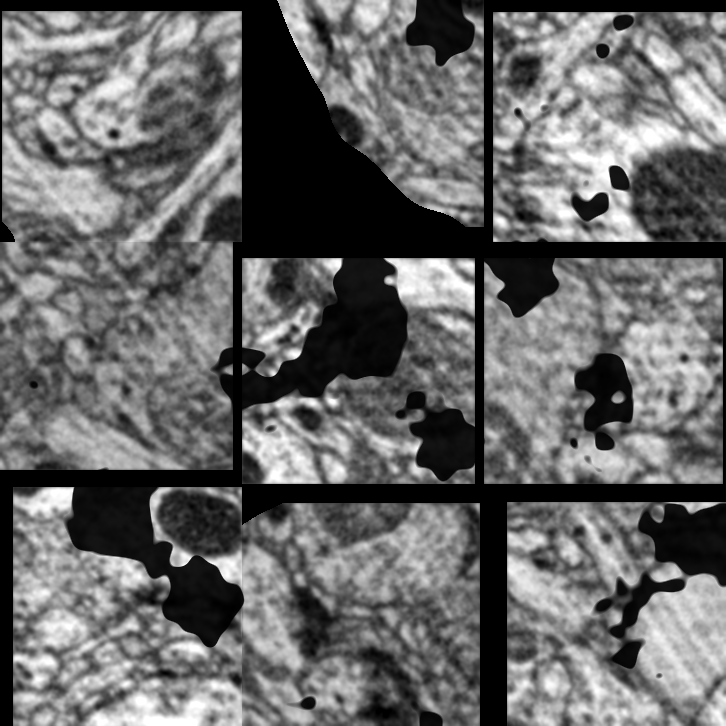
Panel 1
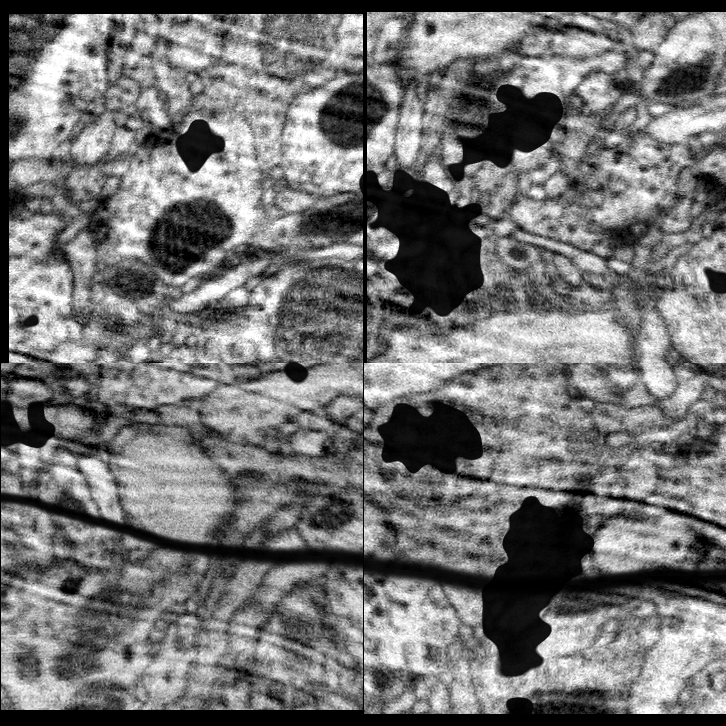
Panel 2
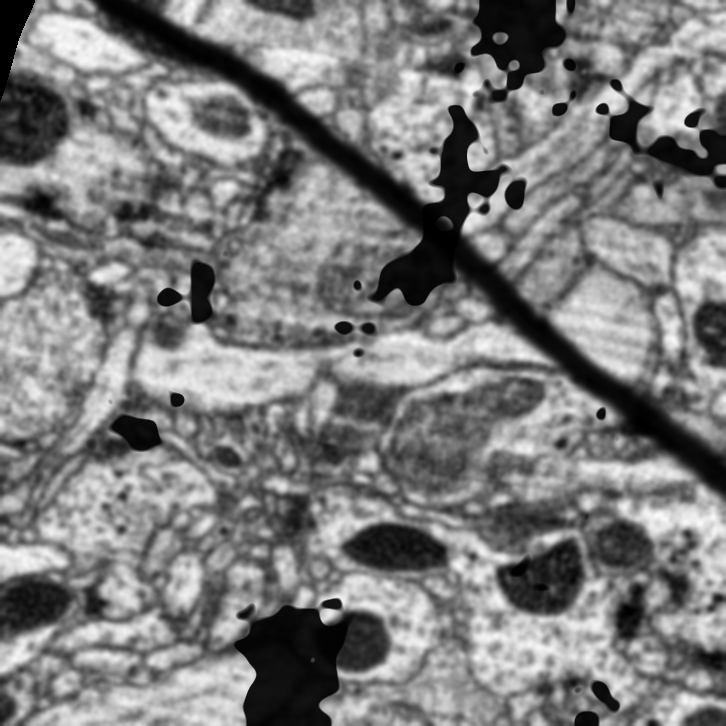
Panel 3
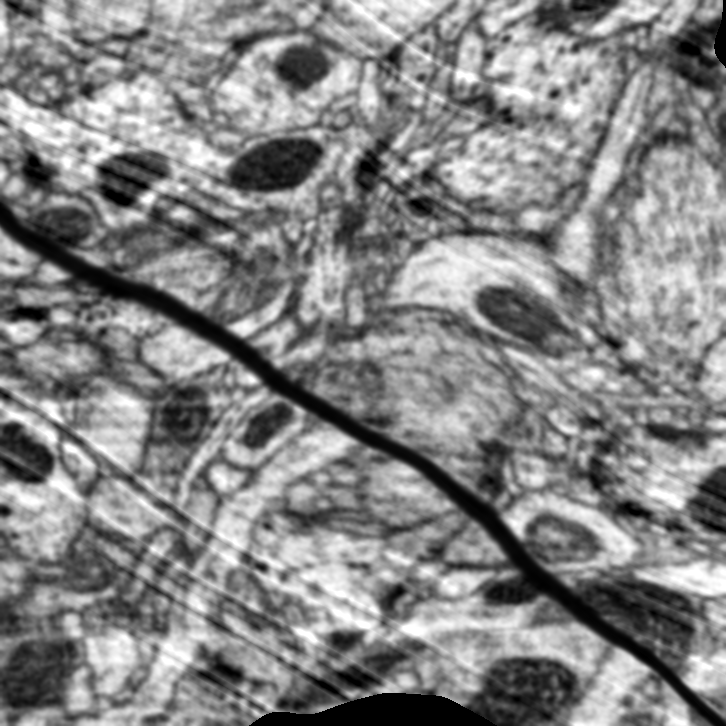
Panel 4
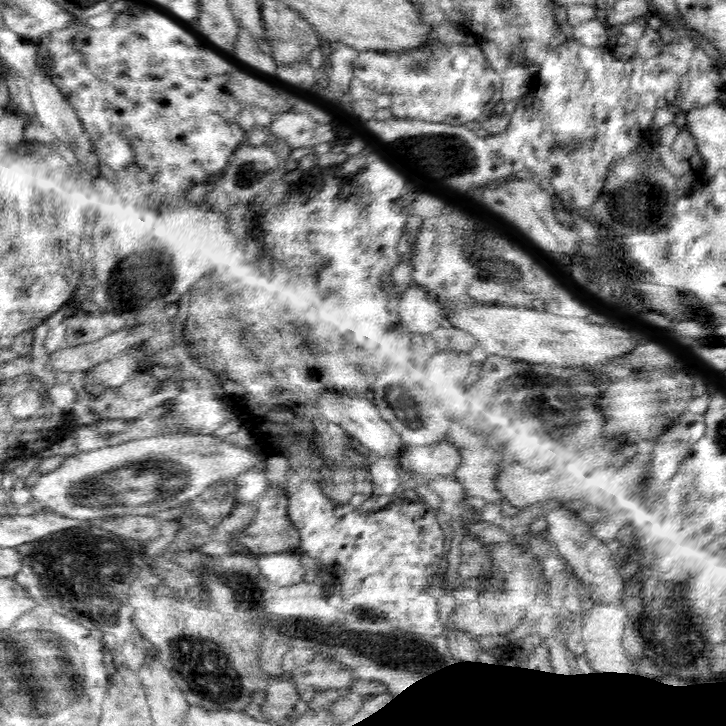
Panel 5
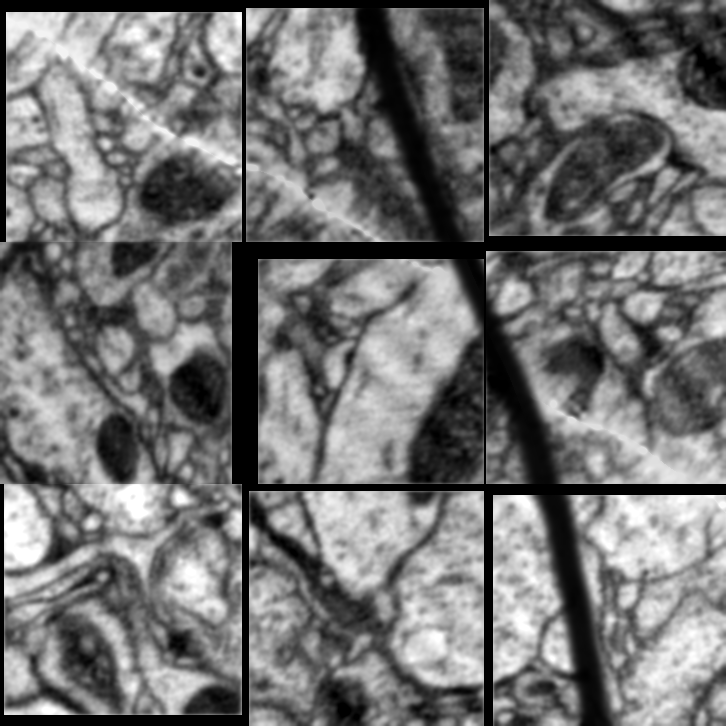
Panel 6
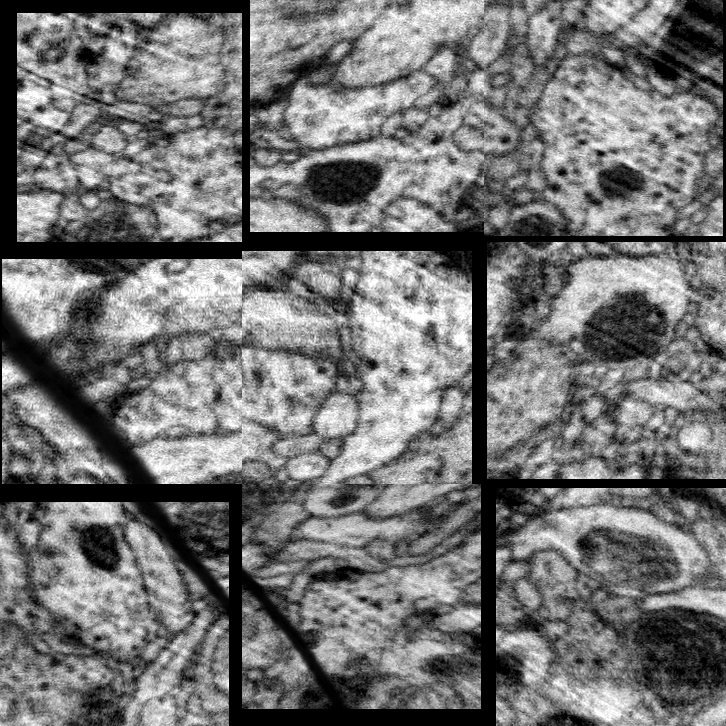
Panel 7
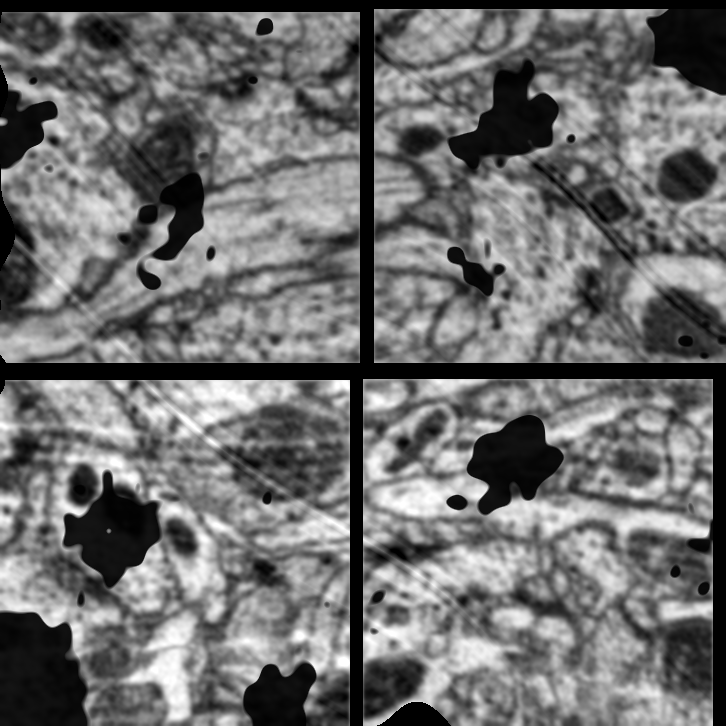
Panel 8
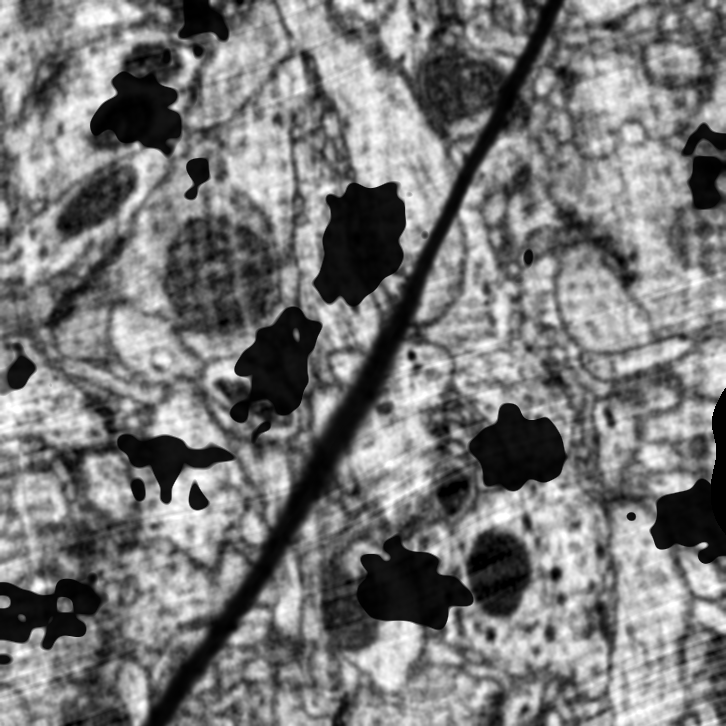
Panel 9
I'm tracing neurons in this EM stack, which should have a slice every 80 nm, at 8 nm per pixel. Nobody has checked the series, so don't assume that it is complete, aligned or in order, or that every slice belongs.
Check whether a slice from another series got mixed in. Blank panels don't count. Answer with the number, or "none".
6

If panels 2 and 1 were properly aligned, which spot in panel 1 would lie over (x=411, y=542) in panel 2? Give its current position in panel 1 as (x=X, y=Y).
(x=548, y=421)

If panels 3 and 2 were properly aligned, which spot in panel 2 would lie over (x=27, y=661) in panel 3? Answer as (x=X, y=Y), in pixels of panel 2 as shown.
(x=679, y=18)

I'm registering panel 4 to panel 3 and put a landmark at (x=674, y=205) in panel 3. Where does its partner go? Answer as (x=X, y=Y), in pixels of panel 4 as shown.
(x=89, y=561)

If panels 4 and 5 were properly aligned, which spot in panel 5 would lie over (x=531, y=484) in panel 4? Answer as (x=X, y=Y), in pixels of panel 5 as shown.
(x=183, y=432)

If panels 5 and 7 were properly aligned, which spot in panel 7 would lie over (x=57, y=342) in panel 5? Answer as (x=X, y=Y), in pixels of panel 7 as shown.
(x=688, y=376)

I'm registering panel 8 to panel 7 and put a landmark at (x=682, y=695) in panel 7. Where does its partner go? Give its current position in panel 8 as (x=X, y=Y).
(x=698, y=701)

